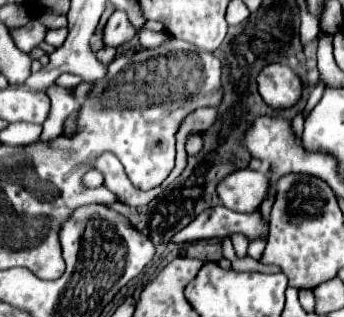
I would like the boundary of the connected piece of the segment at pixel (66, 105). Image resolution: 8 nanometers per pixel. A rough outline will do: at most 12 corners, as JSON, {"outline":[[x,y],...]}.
{"outline":[[66,88],[48,90],[52,106],[42,140],[52,140],[80,102]]}

